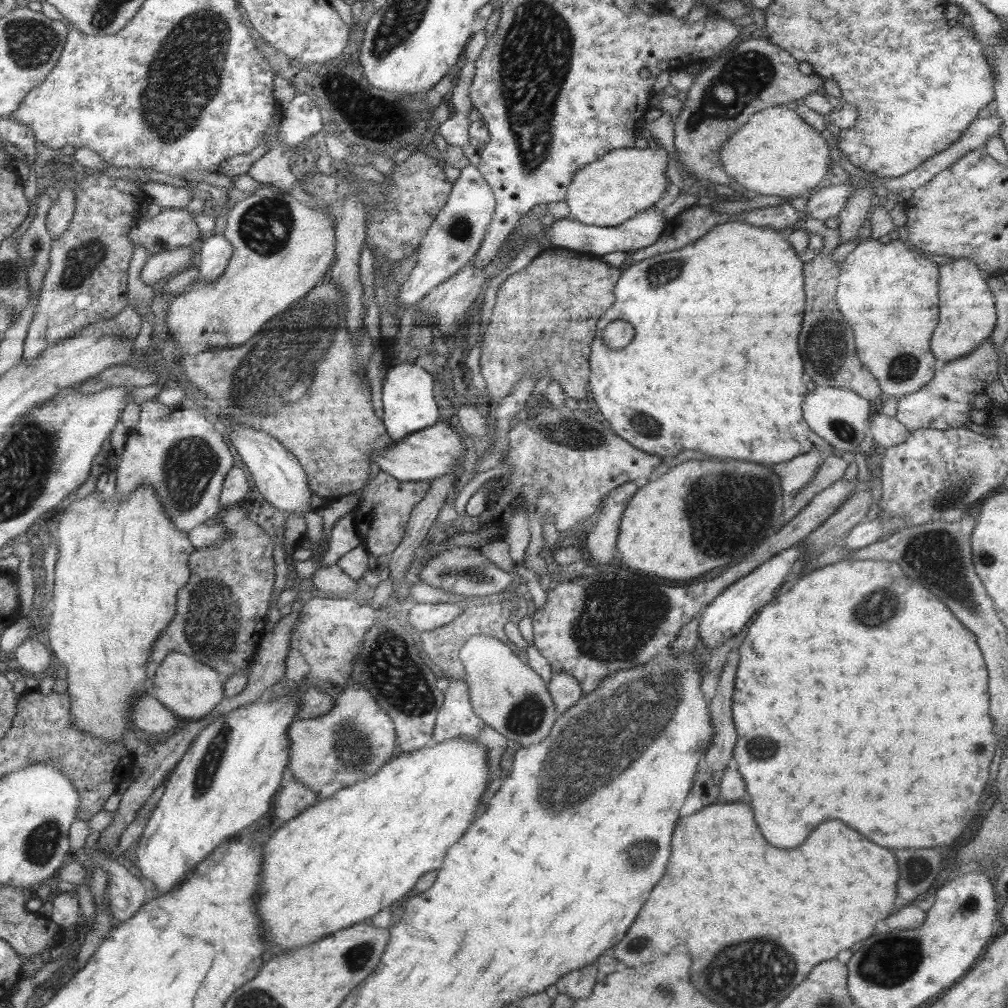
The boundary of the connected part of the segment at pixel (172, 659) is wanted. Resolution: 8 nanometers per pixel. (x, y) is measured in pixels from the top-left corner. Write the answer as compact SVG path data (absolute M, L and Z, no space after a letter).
M170 652L161 660L154 674L153 689L148 693L156 697L175 715L192 719L200 719L212 712L224 695L224 679L211 666L200 662L193 656L181 652Z

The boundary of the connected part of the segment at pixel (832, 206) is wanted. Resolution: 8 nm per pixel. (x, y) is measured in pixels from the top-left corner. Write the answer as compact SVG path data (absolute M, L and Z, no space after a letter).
M845 181L838 185L829 185L819 189L807 203L806 214L824 221L839 216L851 196L851 184Z

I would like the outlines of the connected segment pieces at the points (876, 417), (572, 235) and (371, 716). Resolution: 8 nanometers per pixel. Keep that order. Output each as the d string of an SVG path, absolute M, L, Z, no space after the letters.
M876 409L872 414L869 430L876 446L890 448L902 444L911 433L896 417L884 415Z
M651 206L634 218L624 221L624 224L615 227L587 225L572 217L554 219L552 224L545 228L545 236L547 236L550 246L566 248L574 252L592 253L602 257L609 252L630 252L650 246L658 240L664 227L662 210Z
M347 683L334 699L334 706L326 714L308 720L293 720L287 730L290 746L288 775L311 788L318 800L331 797L341 788L352 786L372 776L398 752L394 723L386 711L380 708L371 692L358 683Z

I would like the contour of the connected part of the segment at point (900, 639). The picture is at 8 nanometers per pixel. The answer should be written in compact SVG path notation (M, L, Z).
M845 558L836 563L827 564L822 567L812 566L807 572L800 576L796 582L786 587L780 594L777 594L768 604L765 604L760 610L756 620L750 627L745 628L742 635L738 638L738 650L740 650L740 666L736 672L736 684L734 684L734 704L732 704L732 714L734 714L734 724L738 730L738 742L736 742L736 750L734 750L733 758L736 758L738 770L746 782L746 790L750 794L750 804L754 810L754 820L760 828L760 832L764 834L764 838L778 848L796 848L800 846L808 834L824 820L836 818L852 828L856 828L860 834L864 834L866 838L870 838L872 842L884 846L884 848L930 848L930 846L940 846L940 844L952 844L954 838L958 838L962 834L962 830L966 828L968 820L974 816L976 812L976 804L984 792L984 786L990 778L990 760L992 754L996 754L996 742L998 738L994 736L994 724L988 716L988 672L986 672L986 664L982 658L980 648L976 646L976 638L974 634L964 628L954 616L952 612L924 586L920 586L918 582L910 580L908 576L904 576L904 572L895 562L884 560L856 560Z

